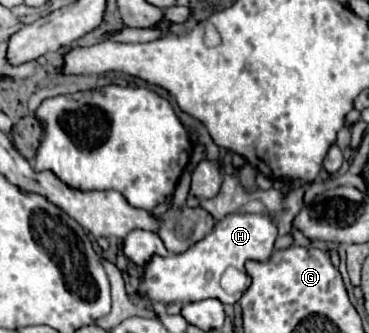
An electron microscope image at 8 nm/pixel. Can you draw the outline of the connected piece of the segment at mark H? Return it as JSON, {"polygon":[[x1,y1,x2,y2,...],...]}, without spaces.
{"polygon":[[227,214,219,220,211,234,207,234,201,242,191,246,183,254,171,254,167,258,153,256,145,266,145,274,141,282,147,286,149,296,159,302,195,302,205,298,217,298,223,304,235,304,241,294,229,294,221,288,219,280,229,266,243,270,245,260,261,260,267,262,273,254,273,246,277,240,277,226,269,214]]}

